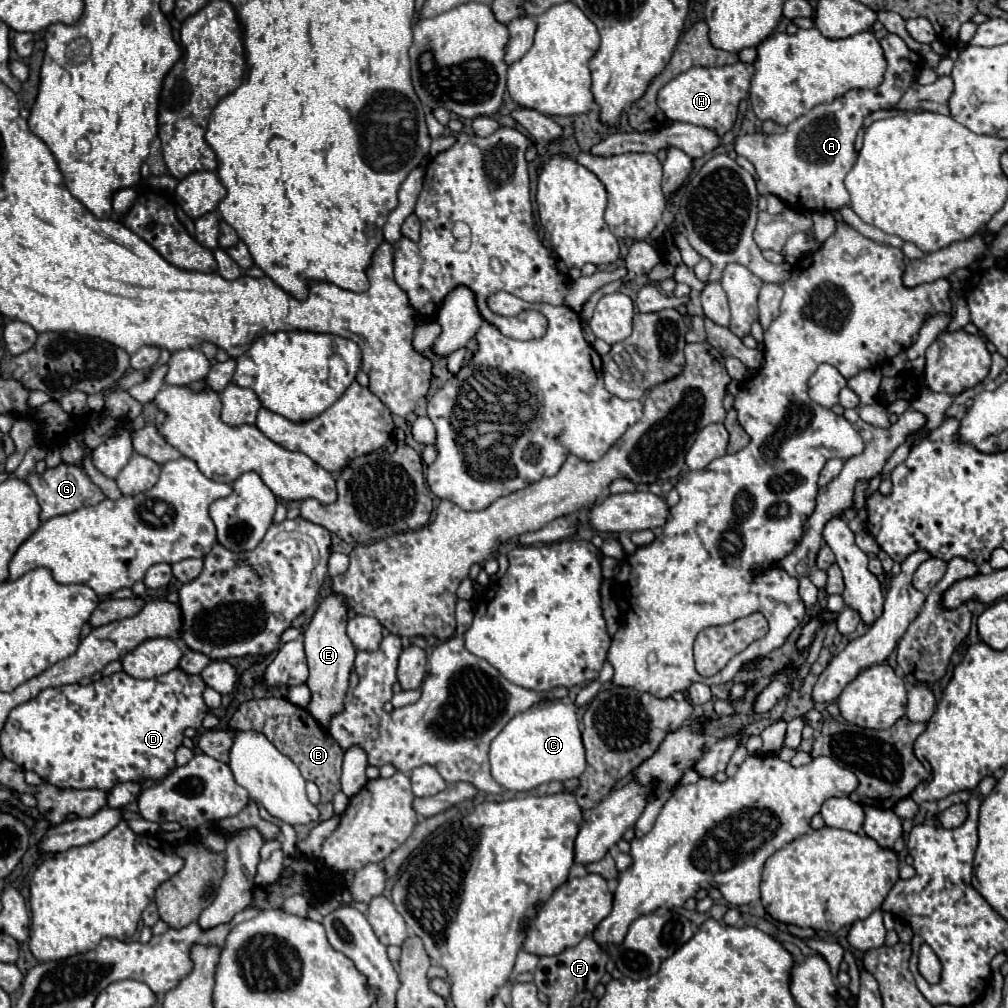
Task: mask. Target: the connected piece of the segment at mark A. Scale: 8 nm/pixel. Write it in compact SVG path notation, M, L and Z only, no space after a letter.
M888 34L886 38L880 40L880 44L882 44L884 56L888 60L888 70L886 70L884 82L878 88L874 88L874 90L850 90L842 98L836 98L832 104L820 104L820 106L812 108L808 114L790 122L786 132L782 132L782 134L756 132L756 134L738 136L734 140L736 154L750 160L756 168L756 176L758 176L756 178L756 188L758 188L760 196L774 194L782 202L786 202L790 208L800 210L800 212L802 210L806 210L806 212L840 210L842 206L850 206L850 196L848 196L848 190L844 188L844 176L848 174L848 170L852 168L852 164L858 158L858 152L854 148L858 128L862 126L864 118L870 112L882 110L882 108L894 108L898 104L898 100L902 98L902 94L908 90L908 86L914 82L914 74L916 74L918 64L922 64L922 58L916 52L912 52L906 46L906 42L896 34Z

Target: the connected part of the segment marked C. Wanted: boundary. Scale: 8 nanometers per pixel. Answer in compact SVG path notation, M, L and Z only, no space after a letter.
M556 700L516 714L490 746L490 766L494 780L506 790L526 792L552 780L578 778L584 768L584 746L576 718L576 706Z

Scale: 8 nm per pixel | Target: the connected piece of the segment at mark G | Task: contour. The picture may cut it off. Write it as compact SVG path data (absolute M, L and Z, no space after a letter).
M60 464L58 468L52 468L52 470L46 470L44 474L30 474L28 480L30 488L34 490L38 502L40 502L40 520L46 522L54 516L60 516L60 514L68 514L68 512L74 512L78 508L84 508L84 506L92 506L92 504L98 504L100 500L104 500L106 496L102 494L102 490L90 482L88 474L84 472L84 468L80 466L66 466L66 464Z

